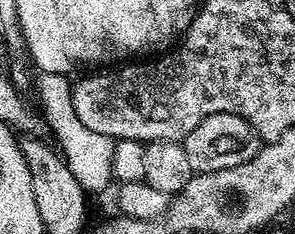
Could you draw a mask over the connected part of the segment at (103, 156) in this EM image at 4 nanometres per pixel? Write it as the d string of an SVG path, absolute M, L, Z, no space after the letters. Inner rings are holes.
M39 72L37 76L39 100L43 103L43 110L47 114L47 120L51 123L52 130L59 138L60 145L58 144L58 147L61 149L67 164L71 167L71 173L88 193L103 192L110 184L113 184L115 141L110 136L89 130L89 126L85 126L79 121L77 110L73 110L73 102L71 101L73 84L67 79L66 75L57 72Z

